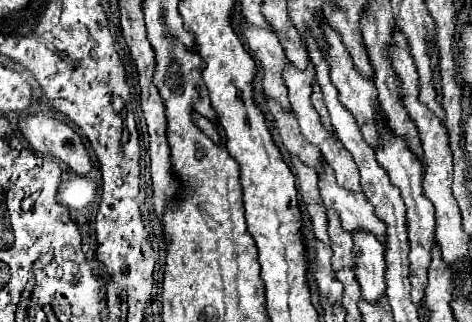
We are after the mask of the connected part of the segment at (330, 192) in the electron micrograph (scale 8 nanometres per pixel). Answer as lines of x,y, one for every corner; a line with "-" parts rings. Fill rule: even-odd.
320,157
320,161
322,161
324,173
318,179
318,189
320,189
320,197
322,197
324,205
328,209
338,211
338,219
346,231
352,233
354,229
366,229
366,231
374,233
380,243
384,243
386,225
374,215
374,207
366,201
364,193
354,193
354,191
342,189
336,183
334,171
326,165
324,157

